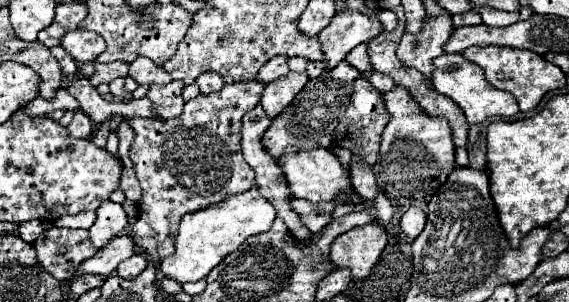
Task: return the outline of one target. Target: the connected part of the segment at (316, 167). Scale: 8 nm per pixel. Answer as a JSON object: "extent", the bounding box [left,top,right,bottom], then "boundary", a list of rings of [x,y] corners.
{"extent":[278,149,352,203],"boundary":[[[312,149],[304,153],[292,153],[292,157],[284,157],[284,161],[278,161],[278,165],[288,179],[288,187],[292,195],[300,199],[308,199],[312,203],[320,203],[320,201],[334,203],[342,193],[348,193],[352,189],[348,169],[344,169],[340,159],[330,149]]]}

